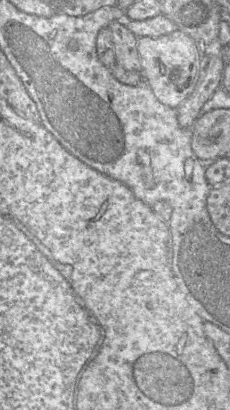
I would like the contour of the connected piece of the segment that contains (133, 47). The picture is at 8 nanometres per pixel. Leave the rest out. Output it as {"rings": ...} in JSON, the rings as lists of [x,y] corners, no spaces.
{"rings":[[[114,21],[108,27],[112,33],[116,62],[126,70],[141,73],[142,65],[137,49],[138,37],[123,21]]]}

